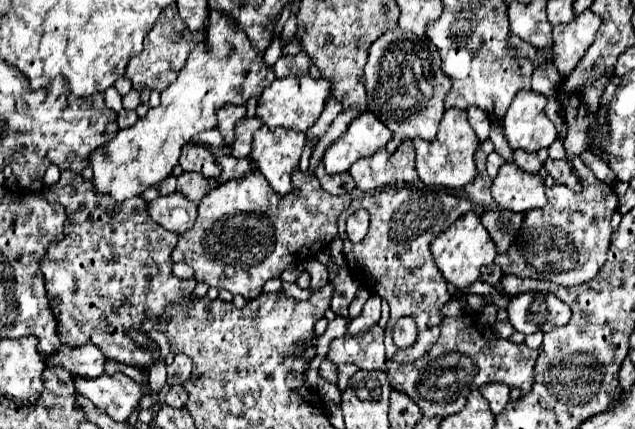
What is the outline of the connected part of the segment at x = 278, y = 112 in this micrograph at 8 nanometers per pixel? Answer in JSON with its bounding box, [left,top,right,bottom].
[256,75,330,131]

